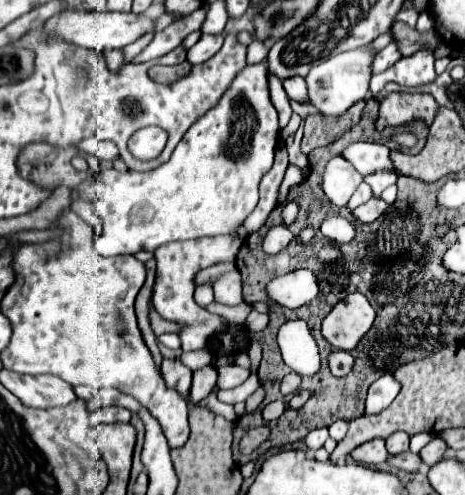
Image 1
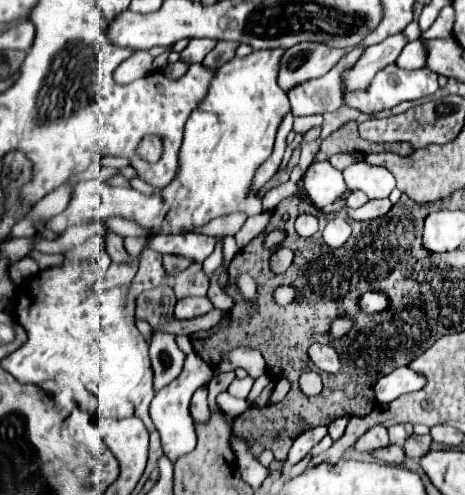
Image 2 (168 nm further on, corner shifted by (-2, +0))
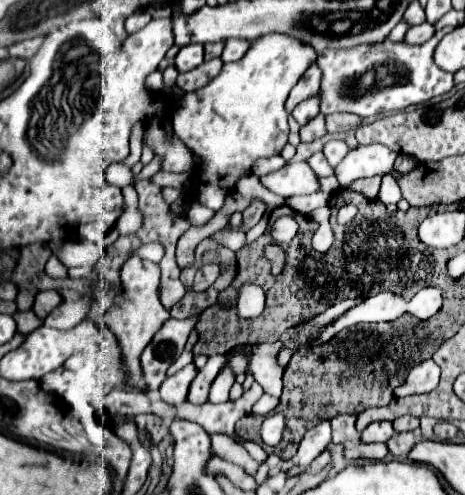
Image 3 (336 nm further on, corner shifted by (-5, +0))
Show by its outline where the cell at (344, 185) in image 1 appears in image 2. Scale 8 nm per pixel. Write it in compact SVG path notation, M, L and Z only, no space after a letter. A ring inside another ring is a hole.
M315 161L307 167L301 177L305 193L315 201L317 207L331 205L337 197L345 193L343 173L333 169L327 161Z

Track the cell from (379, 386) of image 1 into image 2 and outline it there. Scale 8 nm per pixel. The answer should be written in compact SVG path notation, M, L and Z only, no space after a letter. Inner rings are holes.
M399 367L397 371L381 377L375 385L375 395L379 403L389 403L405 393L413 393L419 391L421 387L425 387L427 379L425 375L413 371L411 367Z

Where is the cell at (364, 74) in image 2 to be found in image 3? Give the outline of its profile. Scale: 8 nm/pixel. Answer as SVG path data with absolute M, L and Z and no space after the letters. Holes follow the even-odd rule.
M422 23L422 25L416 25L416 27L410 27L404 35L404 43L406 45L422 45L424 41L428 41L430 37L434 35L434 27L430 23Z

